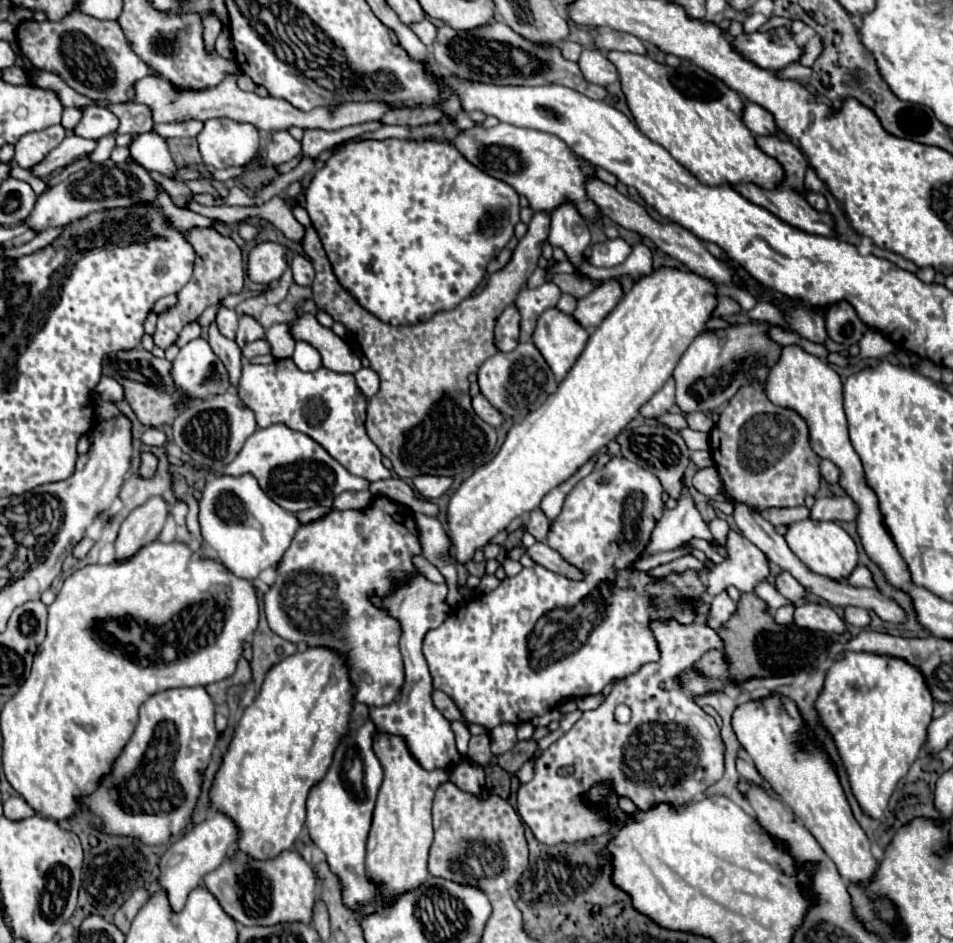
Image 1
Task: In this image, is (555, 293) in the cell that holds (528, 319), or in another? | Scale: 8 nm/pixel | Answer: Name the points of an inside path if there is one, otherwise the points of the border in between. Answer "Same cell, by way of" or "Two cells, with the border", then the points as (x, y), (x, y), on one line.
Same cell, by way of (531, 294)

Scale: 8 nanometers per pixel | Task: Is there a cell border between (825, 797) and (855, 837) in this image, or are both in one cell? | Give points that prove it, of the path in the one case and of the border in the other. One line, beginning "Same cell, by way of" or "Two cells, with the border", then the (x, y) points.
Same cell, by way of (838, 811)

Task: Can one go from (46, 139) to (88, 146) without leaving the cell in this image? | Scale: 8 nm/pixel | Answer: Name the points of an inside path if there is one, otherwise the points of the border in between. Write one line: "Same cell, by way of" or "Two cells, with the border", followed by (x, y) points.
Two cells, with the border (31, 171), (39, 162), (42, 162), (47, 157), (49, 152), (57, 148), (67, 136)

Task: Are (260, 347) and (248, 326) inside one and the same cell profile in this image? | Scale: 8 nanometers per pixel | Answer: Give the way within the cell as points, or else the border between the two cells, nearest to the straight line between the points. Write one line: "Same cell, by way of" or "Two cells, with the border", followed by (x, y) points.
Two cells, with the border (240, 347), (243, 347), (245, 346), (245, 344), (251, 343), (252, 341), (266, 339)

